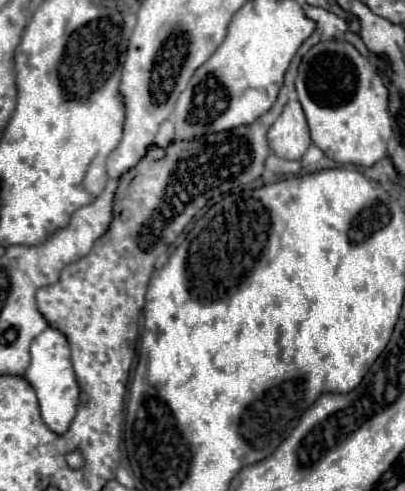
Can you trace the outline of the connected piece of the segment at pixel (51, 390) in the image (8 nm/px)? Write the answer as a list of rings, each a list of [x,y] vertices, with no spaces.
[[[46,328],[40,336],[34,338],[34,344],[30,346],[30,354],[32,354],[32,362],[24,374],[24,378],[34,386],[36,396],[40,400],[40,412],[42,412],[42,420],[46,422],[46,426],[54,432],[66,432],[72,418],[76,416],[76,406],[78,406],[78,384],[76,384],[76,374],[72,370],[72,362],[70,362],[70,346],[68,340],[62,332],[58,332],[56,328]]]

